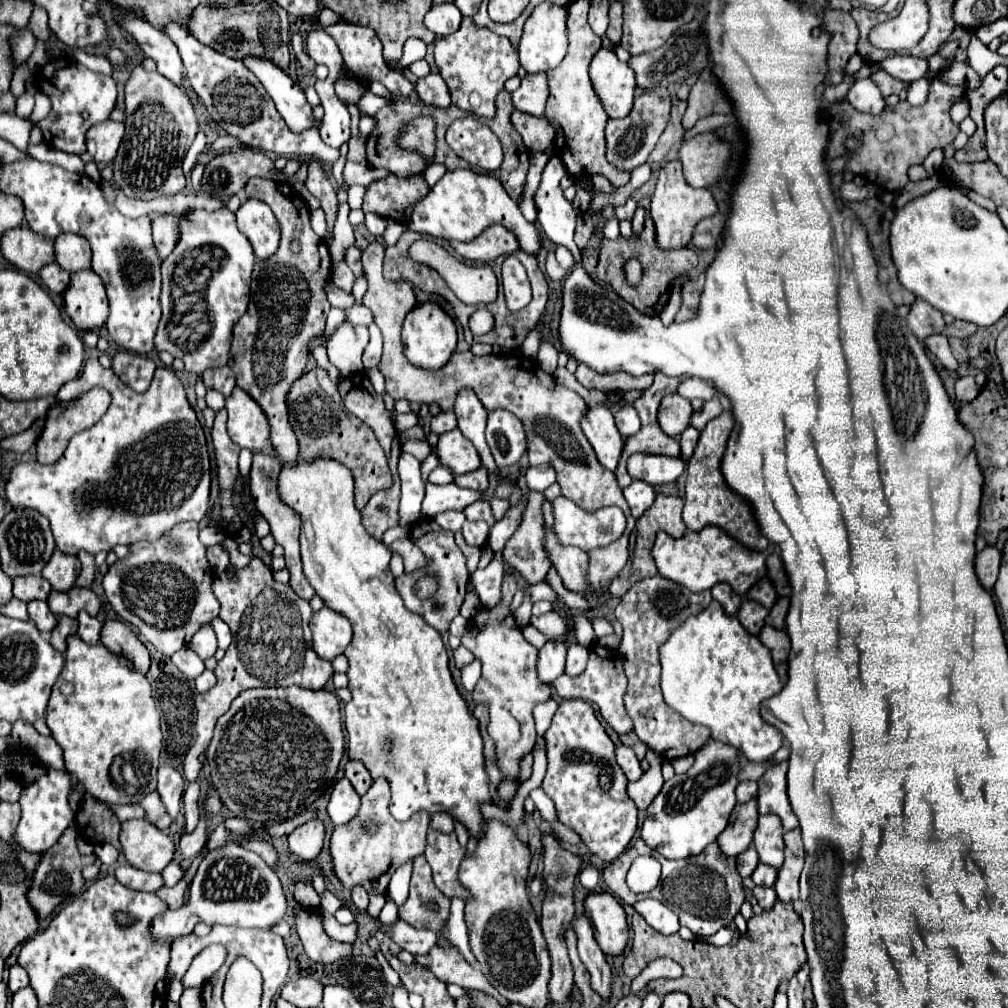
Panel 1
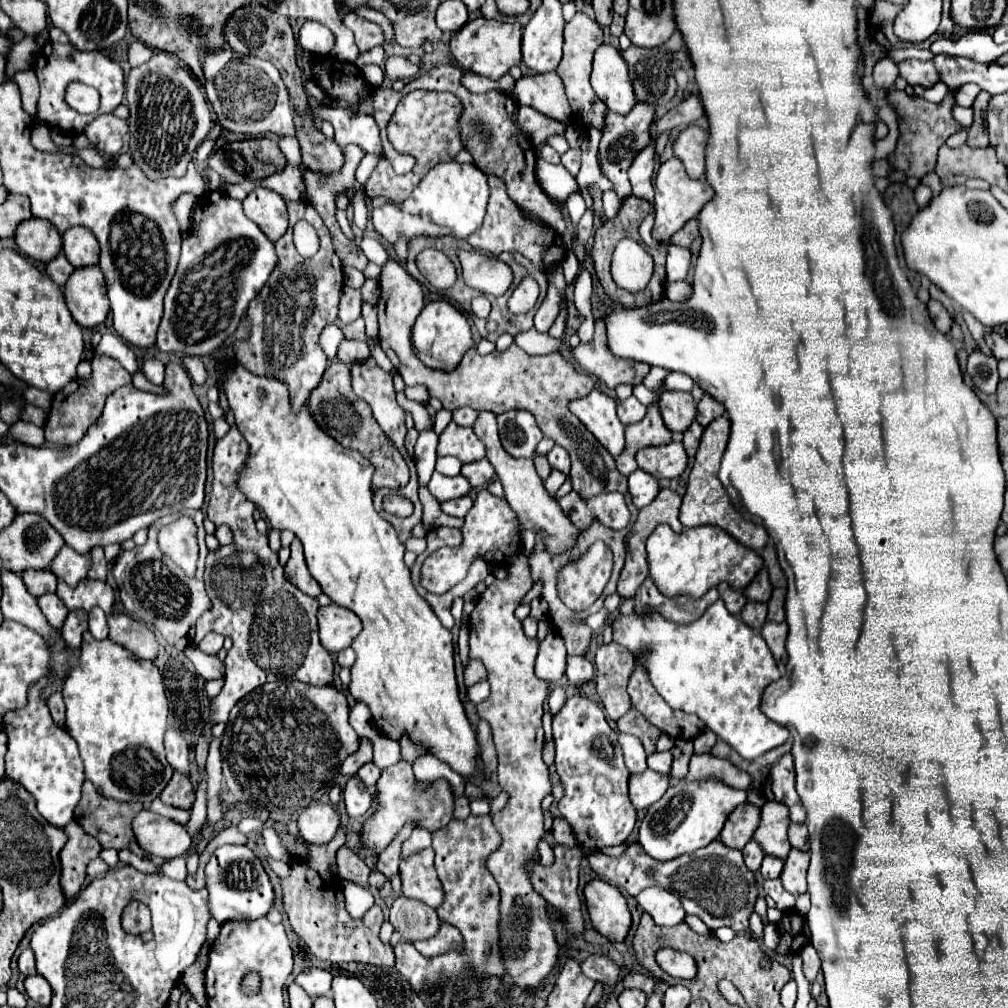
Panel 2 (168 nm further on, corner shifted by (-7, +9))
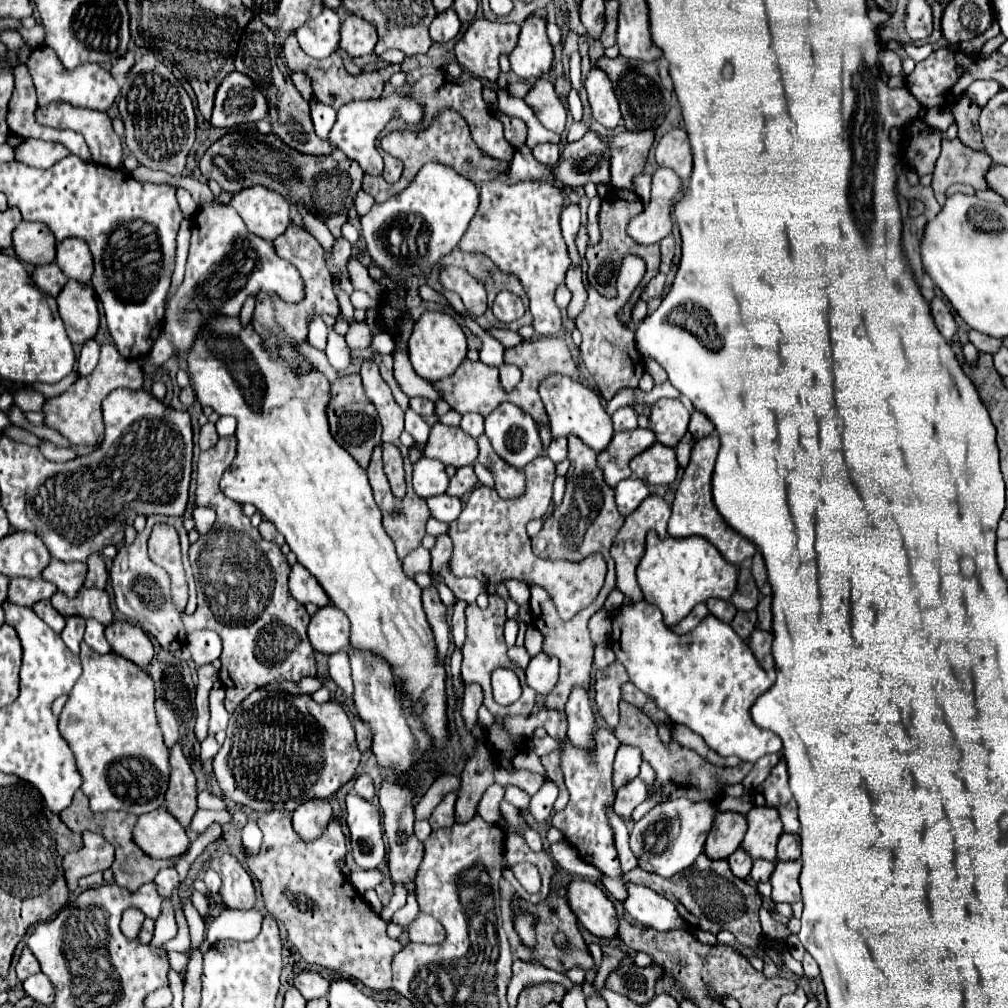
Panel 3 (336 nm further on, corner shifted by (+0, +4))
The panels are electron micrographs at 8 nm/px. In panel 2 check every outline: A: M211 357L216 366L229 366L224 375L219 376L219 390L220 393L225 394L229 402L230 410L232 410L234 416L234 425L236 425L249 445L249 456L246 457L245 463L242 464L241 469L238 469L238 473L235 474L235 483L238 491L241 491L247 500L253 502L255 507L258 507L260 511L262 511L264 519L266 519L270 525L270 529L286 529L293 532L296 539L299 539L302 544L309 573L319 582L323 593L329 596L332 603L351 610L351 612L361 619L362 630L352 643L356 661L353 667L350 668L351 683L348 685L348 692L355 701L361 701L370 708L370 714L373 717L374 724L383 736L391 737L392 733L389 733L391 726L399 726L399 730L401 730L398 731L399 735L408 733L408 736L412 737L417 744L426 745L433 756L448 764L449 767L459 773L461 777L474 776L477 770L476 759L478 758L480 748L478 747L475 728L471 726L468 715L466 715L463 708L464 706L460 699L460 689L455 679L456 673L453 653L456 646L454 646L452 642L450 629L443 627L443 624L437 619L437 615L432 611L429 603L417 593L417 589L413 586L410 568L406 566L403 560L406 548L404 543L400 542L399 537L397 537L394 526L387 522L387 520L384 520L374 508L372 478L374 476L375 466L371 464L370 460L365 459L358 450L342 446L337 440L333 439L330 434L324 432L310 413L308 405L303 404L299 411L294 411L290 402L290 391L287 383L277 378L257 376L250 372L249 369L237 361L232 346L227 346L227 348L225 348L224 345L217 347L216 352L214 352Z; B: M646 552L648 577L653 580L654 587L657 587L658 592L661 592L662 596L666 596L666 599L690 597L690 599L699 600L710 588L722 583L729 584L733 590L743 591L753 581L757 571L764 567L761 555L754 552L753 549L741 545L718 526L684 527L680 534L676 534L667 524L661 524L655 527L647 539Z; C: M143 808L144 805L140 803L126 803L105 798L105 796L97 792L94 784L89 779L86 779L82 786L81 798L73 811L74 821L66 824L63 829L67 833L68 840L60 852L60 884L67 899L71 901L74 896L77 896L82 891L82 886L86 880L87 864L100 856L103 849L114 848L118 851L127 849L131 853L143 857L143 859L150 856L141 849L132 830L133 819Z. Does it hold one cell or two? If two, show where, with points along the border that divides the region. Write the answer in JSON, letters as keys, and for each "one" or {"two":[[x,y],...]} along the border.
{"A":"one","B":"one","C":{"two":[[74,821],[84,831],[94,835],[104,848]]}}

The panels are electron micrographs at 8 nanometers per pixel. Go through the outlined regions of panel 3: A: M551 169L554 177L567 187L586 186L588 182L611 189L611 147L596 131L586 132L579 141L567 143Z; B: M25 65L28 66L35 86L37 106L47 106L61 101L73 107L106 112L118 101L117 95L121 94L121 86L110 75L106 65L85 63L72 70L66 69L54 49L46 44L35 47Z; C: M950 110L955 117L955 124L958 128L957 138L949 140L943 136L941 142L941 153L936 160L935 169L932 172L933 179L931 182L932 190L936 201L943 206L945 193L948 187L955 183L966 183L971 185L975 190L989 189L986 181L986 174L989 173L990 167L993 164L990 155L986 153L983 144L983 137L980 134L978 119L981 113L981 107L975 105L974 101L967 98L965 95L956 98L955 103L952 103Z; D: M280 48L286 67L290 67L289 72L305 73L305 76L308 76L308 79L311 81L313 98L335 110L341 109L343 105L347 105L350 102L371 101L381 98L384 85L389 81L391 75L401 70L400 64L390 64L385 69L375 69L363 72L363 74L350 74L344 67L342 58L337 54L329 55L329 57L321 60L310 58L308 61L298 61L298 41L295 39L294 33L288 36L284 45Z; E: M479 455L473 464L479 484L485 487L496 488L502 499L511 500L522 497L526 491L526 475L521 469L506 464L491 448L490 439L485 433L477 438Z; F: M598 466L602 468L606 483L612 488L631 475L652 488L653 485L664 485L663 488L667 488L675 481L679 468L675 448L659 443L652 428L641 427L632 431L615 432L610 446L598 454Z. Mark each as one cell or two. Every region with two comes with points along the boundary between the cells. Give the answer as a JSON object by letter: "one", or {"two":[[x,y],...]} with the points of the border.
{"A":"one","B":"one","C":{"two":[[956,138],[970,148],[984,150]]},"D":"one","E":{"two":[[476,460],[483,464],[492,475],[495,487]]},"F":{"two":[[657,440],[636,454],[628,462],[632,474]]}}

